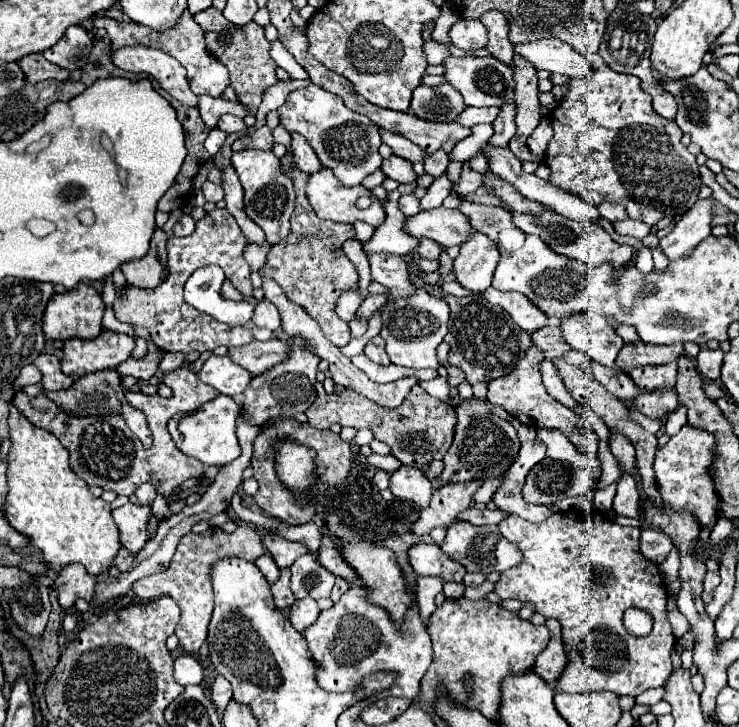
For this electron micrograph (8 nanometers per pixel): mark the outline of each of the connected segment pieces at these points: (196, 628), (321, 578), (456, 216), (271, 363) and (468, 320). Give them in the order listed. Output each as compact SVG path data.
M251 525L237 527L233 533L225 533L219 527L209 527L201 535L187 533L179 541L177 551L175 551L169 567L161 573L155 573L155 575L149 575L149 577L135 581L133 593L141 599L161 597L161 595L173 597L175 603L181 607L179 629L175 629L175 635L179 637L179 645L187 653L197 653L199 647L205 643L207 625L209 625L211 613L213 613L213 585L211 585L213 565L225 557L241 557L245 561L255 563L261 555L265 555L265 545L263 545L261 535Z
M305 553L291 565L291 591L297 599L331 597L335 575L329 573L313 555Z
M445 207L421 211L413 217L407 217L403 229L411 237L417 237L417 239L425 237L445 247L461 245L467 239L467 235L471 235L473 231L473 227L469 225L467 217L463 217L463 213L459 213L457 209L445 209Z
M273 337L269 341L251 341L243 347L229 349L227 355L235 363L243 365L251 375L259 375L259 373L283 363L289 357L289 347L287 347L287 343Z
M427 285L425 287L431 295L441 297L449 303L451 319L449 321L449 333L445 341L451 345L449 351L449 363L459 367L467 375L467 383L475 385L479 381L489 383L497 377L503 377L515 369L515 365L523 359L527 349L531 347L531 333L519 329L507 311L503 311L497 305L489 305L489 301L483 301L483 297L453 297L443 293L443 289Z

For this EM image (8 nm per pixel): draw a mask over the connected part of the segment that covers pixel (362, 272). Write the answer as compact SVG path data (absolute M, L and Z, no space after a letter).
M347 239L343 243L343 250L348 259L355 265L359 275L359 292L363 299L369 296L368 287L371 283L370 263L363 253L362 244L357 240Z

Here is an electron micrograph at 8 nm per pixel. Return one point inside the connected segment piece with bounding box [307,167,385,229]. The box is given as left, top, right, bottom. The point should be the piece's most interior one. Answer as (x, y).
(331, 200)

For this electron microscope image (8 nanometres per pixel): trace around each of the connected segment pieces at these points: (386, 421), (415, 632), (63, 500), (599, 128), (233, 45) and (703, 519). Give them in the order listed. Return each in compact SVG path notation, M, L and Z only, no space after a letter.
M415 385L409 391L407 399L397 409L379 409L379 405L375 405L367 397L347 389L339 395L327 395L325 391L317 391L317 399L307 409L307 417L309 417L309 425L315 429L329 429L331 423L349 425L355 429L369 427L375 439L387 443L391 447L391 453L403 465L411 465L419 469L425 469L433 459L443 459L443 455L449 451L453 443L455 425L457 425L455 409L443 403L441 399L431 397L419 385Z
M359 585L349 587L349 591L343 593L331 609L321 611L319 619L311 625L311 629L303 633L309 643L311 655L319 665L317 681L323 689L349 689L367 673L391 669L399 673L399 681L389 691L383 691L381 697L391 695L415 699L419 693L419 681L431 665L433 655L431 637L419 619L417 585L407 585L407 593L413 597L413 603L399 625L391 621L387 609L371 605L367 593L369 591L363 587L359 589Z
M13 401L9 403L7 423L11 449L7 457L9 493L3 503L3 515L9 525L27 535L55 571L67 563L81 563L91 575L107 571L121 549L111 505L91 495L87 483L71 471L69 451L49 431L35 427Z
M593 55L591 65L593 69L587 77L567 83L567 93L549 115L555 131L545 155L545 163L551 169L549 183L581 195L595 205L603 201L621 203L631 219L639 219L647 225L657 225L663 217L687 213L697 201L701 177L695 155L681 143L683 131L675 121L667 121L653 111L651 95L641 89L641 81L635 75L609 69L599 55Z
M209 7L201 13L197 13L193 19L205 31L207 51L229 69L229 81L231 81L231 87L233 87L239 103L247 109L249 115L255 115L265 89L279 81L279 77L275 73L277 65L269 55L271 41L265 37L265 29L261 25L257 25L255 21L251 21L249 25L243 25L243 27L231 25L231 21L223 19L221 11L215 7Z
M685 425L677 435L669 439L667 445L657 449L653 463L657 485L665 505L675 509L677 513L691 513L701 527L709 529L713 529L719 519L719 503L721 503L721 497L715 489L715 479L711 475L711 465L717 459L715 449L717 439L713 433Z

